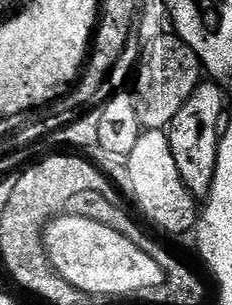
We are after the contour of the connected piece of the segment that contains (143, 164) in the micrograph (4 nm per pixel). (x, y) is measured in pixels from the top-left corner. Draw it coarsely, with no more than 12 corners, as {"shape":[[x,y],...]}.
{"shape":[[161,130],[127,157],[137,208],[181,236],[199,219]]}

